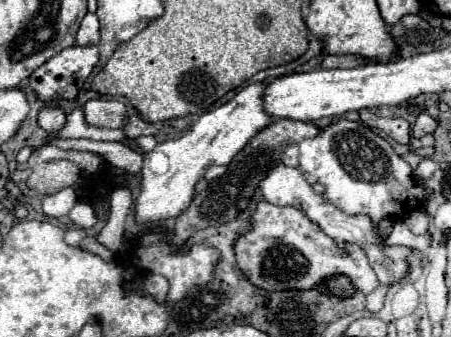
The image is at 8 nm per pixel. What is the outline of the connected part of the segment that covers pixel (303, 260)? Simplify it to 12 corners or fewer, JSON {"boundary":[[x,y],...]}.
{"boundary":[[259,202],[235,244],[263,290],[345,274],[371,294],[365,252],[345,250],[297,208]]}

